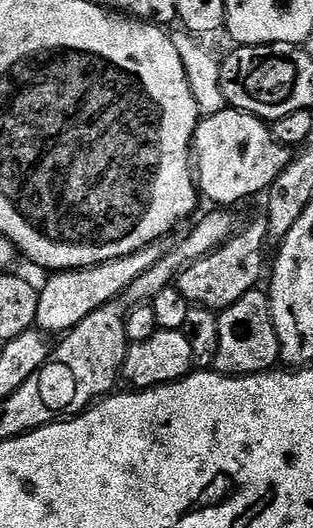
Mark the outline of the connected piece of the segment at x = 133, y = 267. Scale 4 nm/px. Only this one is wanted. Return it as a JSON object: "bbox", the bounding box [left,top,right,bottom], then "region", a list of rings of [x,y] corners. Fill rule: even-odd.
{"bbox":[36,242,164,337],"region":[[[161,242],[150,244],[149,247],[140,249],[123,259],[101,263],[95,267],[82,267],[79,271],[59,271],[51,274],[46,284],[41,284],[38,292],[38,304],[36,305],[37,330],[47,336],[61,337],[67,331],[71,331],[84,317],[88,317],[96,309],[105,307],[107,303],[115,302],[118,295],[125,296],[129,292],[132,281],[140,277],[152,265],[156,265],[164,254]]]}

